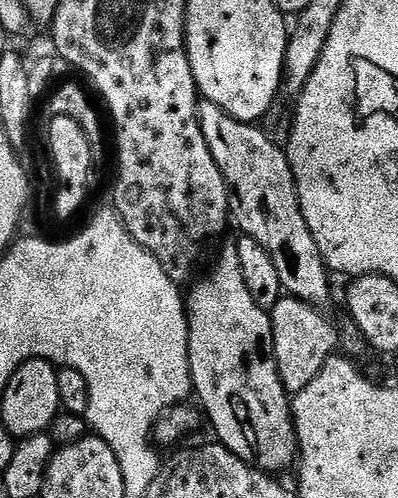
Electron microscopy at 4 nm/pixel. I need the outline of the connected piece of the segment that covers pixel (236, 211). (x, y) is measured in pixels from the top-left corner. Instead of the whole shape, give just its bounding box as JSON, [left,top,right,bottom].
[200,101,332,308]

